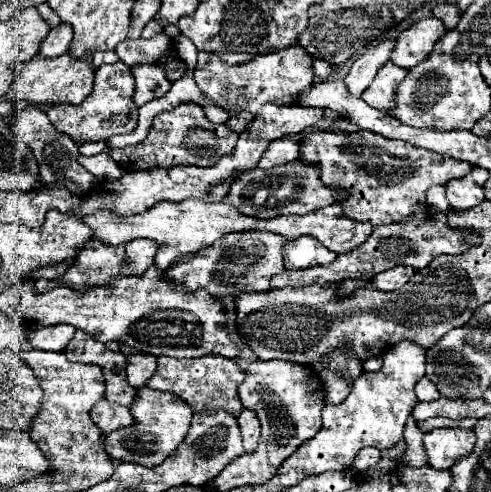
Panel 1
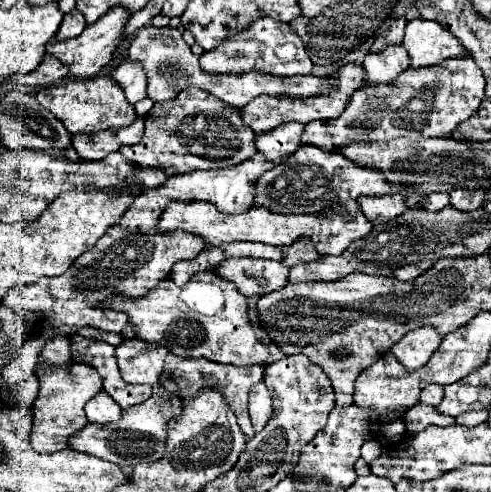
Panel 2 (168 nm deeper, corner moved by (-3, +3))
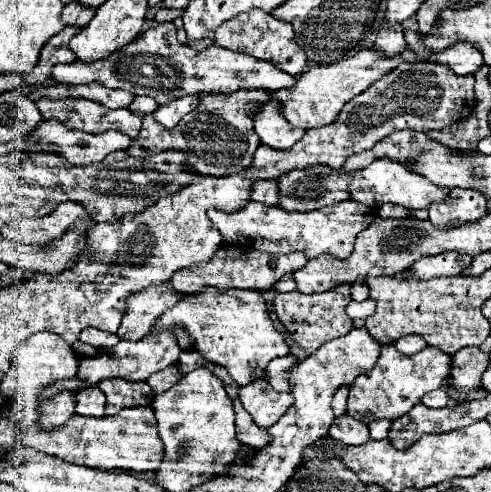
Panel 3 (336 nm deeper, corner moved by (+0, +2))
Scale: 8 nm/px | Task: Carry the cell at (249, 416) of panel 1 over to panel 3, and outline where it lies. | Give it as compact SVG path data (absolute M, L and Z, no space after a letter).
M257 379L239 389L239 399L245 411L255 419L259 427L271 427L279 421L281 415L293 405L293 397L289 393L275 391L265 379Z

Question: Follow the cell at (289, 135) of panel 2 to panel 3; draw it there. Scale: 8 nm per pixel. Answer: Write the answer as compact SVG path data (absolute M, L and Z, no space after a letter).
M269 101L265 109L261 109L261 113L255 115L255 131L261 137L261 143L273 149L289 149L305 133L303 129L289 125L289 121L281 117L281 109L277 109L277 101Z

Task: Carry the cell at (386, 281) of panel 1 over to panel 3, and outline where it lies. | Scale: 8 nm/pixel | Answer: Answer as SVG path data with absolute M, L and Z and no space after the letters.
M439 253L433 257L425 257L419 259L411 271L415 279L435 279L435 277L449 277L449 275L459 275L463 271L463 267L467 267L471 263L471 257L465 257L461 253Z

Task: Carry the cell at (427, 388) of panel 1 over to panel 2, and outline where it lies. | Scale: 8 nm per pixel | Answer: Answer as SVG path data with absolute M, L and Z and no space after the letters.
M432 384L420 392L420 402L428 404L428 406L436 406L436 404L440 404L442 396L444 396L444 386Z

